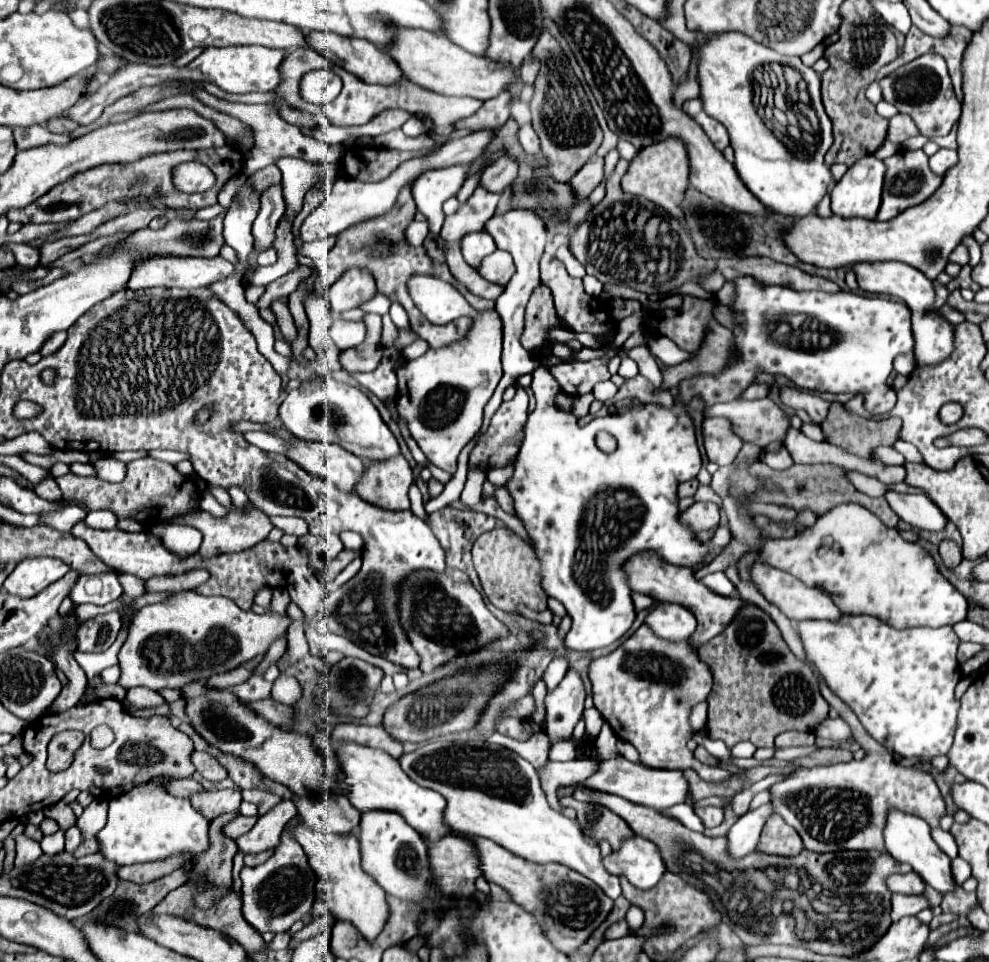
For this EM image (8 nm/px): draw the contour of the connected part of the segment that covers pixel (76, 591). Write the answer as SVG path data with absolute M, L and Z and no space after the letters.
M114 571L94 573L90 577L98 577L98 581L78 581L78 587L72 589L70 599L74 605L82 605L82 603L106 605L124 593L118 575Z

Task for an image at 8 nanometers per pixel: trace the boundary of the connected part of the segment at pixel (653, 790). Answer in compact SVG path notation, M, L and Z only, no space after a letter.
M624 757L602 761L600 769L590 779L586 779L582 785L600 789L600 791L606 791L612 795L620 795L632 803L646 805L646 807L652 807L656 811L664 811L664 809L670 809L678 803L684 803L684 801L688 801L688 795L690 795L690 787L688 787L688 781L686 781L682 771L652 769L652 767L642 765L642 763L630 763Z

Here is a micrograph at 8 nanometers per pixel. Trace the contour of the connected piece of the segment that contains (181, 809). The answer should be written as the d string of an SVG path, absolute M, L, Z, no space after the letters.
M142 783L108 803L106 827L98 833L100 851L118 865L134 865L166 859L174 853L192 853L194 859L206 851L208 821L194 813L188 799L170 795L162 783Z

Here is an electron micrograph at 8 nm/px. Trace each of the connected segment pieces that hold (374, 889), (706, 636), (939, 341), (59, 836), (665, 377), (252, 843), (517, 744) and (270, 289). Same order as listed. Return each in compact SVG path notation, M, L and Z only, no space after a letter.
M296 823L290 827L290 835L302 845L310 869L316 873L316 901L314 913L322 915L324 911L332 911L336 919L344 919L354 923L366 939L374 939L382 925L386 923L386 895L380 885L362 869L360 865L360 843L356 835L336 835L336 833L320 833L308 829L304 823Z
M646 551L636 553L632 559L628 559L624 571L626 571L628 585L630 585L632 591L650 595L656 601L680 603L694 613L694 617L698 619L698 629L690 637L690 645L694 645L694 649L698 649L700 645L704 645L706 641L710 641L712 637L722 633L722 629L734 619L734 613L738 613L738 609L742 607L742 599L722 597L718 593L712 593L708 587L698 583L698 579L694 577L694 573L688 567L670 565L670 563L662 561L654 551L652 553L646 553Z
M874 261L874 263L856 263L850 267L856 273L856 281L862 291L876 293L876 295L890 295L902 299L910 311L912 311L912 333L914 333L914 355L918 365L934 365L948 357L948 353L954 349L954 331L952 325L942 319L938 313L932 311L934 303L934 287L932 281L920 273L918 269L898 263L898 261Z
M60 829L60 831L54 833L54 835L46 835L46 837L40 841L40 845L42 845L42 851L48 853L48 855L54 855L54 853L64 851L64 831Z
M710 317L706 325L706 335L702 345L694 351L694 357L682 361L678 365L670 365L662 371L662 387L670 389L686 377L694 377L698 373L718 373L724 365L728 365L732 355L732 333L722 327L714 317Z
M280 801L270 813L258 817L256 825L250 829L250 833L242 835L236 839L238 853L248 855L248 853L260 853L266 849L274 849L280 843L280 835L290 819L296 817L296 807L292 801Z
M544 731L534 733L532 739L528 739L528 741L514 741L514 739L510 739L510 737L496 735L496 733L494 733L492 737L494 737L494 741L500 739L502 745L506 745L508 749L514 749L520 757L524 757L526 761L530 761L536 771L540 771L542 767L546 767L550 745L548 745L548 735L546 735Z
M302 265L302 267L298 267L294 273L288 273L286 277L280 277L278 281L270 283L270 285L266 287L264 295L258 299L256 307L258 307L260 311L262 311L262 309L270 309L272 303L274 303L276 299L280 299L280 297L288 297L288 295L298 287L300 279L302 279L306 273L310 273L310 271L308 271L308 267Z

